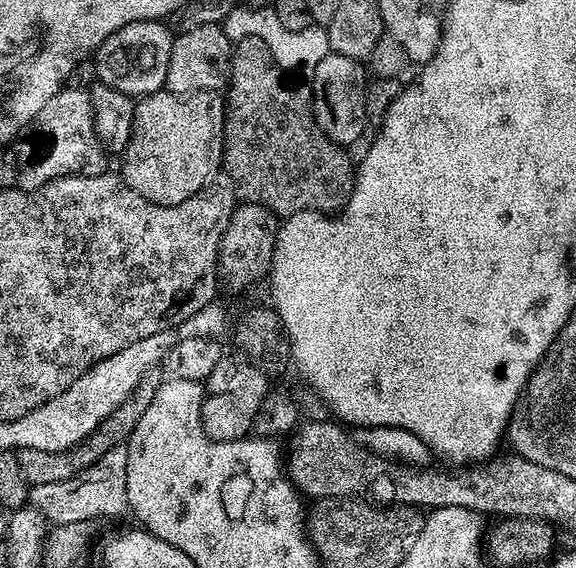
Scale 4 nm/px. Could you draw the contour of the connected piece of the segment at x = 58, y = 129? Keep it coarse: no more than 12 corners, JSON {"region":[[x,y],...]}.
{"region":[[60,89],[34,122],[19,188],[105,172],[87,89]]}

